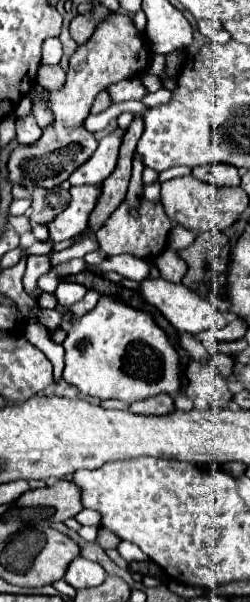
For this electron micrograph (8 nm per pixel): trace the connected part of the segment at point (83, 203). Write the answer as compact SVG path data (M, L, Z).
M71 186L69 192L71 192L71 204L53 222L47 224L53 242L63 242L85 230L87 218L101 194L97 186Z

